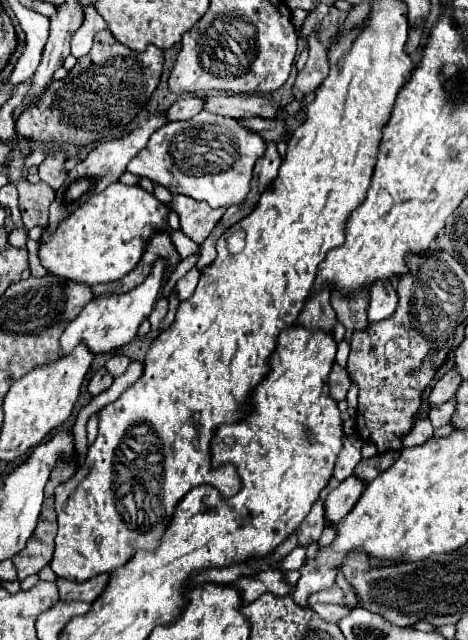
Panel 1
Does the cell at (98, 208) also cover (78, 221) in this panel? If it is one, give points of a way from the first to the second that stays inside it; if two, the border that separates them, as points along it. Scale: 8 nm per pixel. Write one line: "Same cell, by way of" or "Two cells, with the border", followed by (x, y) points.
Same cell, by way of (88, 215)

